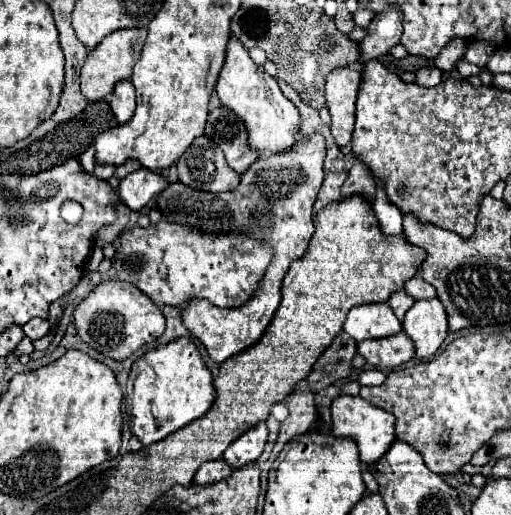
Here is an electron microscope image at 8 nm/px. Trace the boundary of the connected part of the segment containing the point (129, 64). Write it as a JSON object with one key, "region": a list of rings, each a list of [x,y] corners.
{"region":[[[117,29],[109,33],[109,37],[103,37],[97,49],[91,49],[87,53],[87,59],[81,67],[79,79],[81,79],[81,93],[89,101],[101,101],[113,93],[113,85],[117,81],[129,79],[135,61],[141,57],[141,49],[147,39],[147,29]]]}

